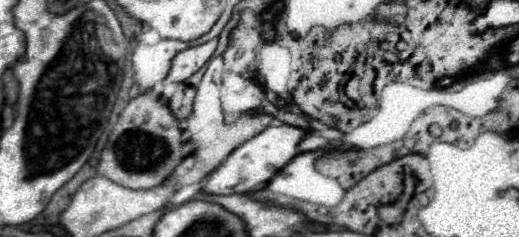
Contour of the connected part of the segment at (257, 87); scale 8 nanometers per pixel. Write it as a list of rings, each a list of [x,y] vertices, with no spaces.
[[[228,72],[222,78],[220,98],[222,98],[222,108],[228,114],[260,110],[266,100],[264,76],[256,74],[252,78],[246,78],[240,72]]]

